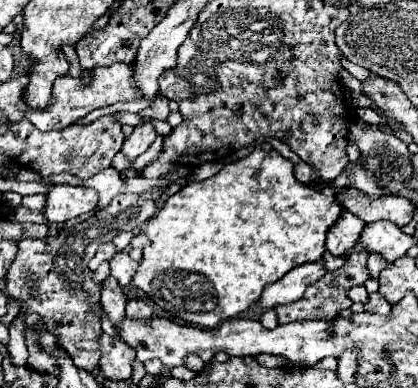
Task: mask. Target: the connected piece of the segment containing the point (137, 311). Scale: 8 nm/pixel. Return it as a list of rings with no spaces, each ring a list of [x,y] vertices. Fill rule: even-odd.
[[[141,300],[127,302],[127,318],[133,318],[133,320],[151,320],[151,314],[153,314],[153,310],[145,302],[141,302]]]

